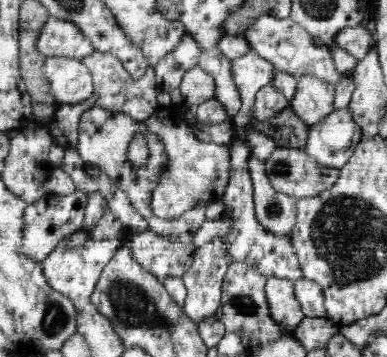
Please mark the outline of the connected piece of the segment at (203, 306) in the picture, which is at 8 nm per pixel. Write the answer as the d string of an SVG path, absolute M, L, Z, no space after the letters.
M215 238L213 242L205 242L200 247L196 247L195 263L182 278L187 287L187 300L183 308L184 315L193 325L198 326L214 317L220 307L221 283L226 276L227 270L232 262L228 255L226 243L220 238Z

